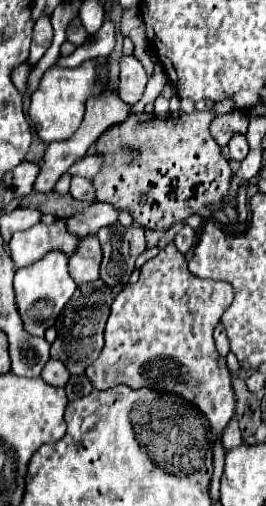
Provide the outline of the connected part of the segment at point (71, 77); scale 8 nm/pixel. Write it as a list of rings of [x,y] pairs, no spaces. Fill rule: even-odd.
[[[96,58],[96,60],[82,62],[78,68],[54,66],[44,74],[44,78],[40,82],[40,88],[30,98],[30,110],[28,110],[30,122],[32,122],[36,134],[40,136],[40,140],[44,144],[58,142],[58,140],[68,140],[78,130],[78,126],[84,118],[86,98],[96,94],[102,88],[96,82],[96,66],[104,64],[104,62],[106,62],[104,58]]]

